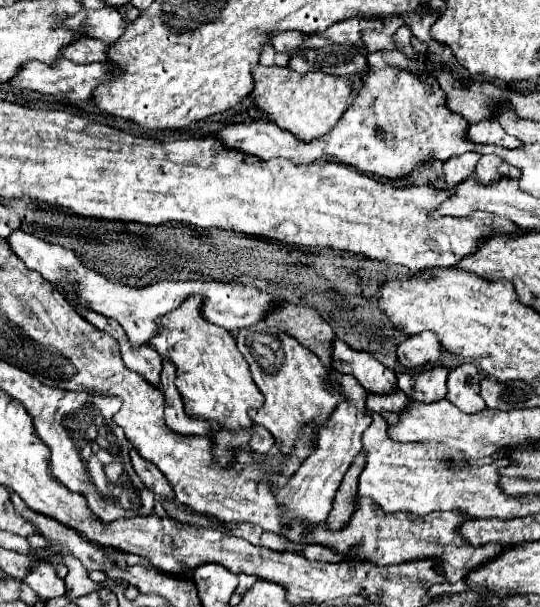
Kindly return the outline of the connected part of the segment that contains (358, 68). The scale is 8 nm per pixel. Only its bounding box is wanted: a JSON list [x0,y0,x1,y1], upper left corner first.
[287,17,381,75]

